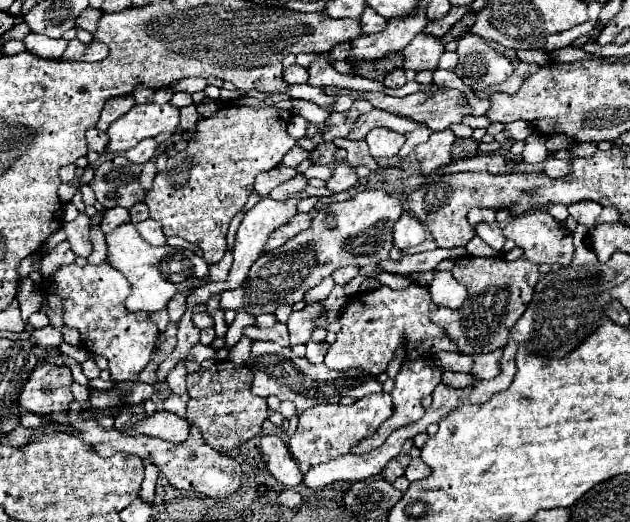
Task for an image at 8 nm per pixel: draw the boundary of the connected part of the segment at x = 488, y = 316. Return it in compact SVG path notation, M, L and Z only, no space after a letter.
M462 257L456 261L452 275L458 283L468 289L466 303L450 311L446 307L438 307L430 317L436 325L444 327L448 337L458 343L458 349L466 355L490 353L498 347L504 347L508 341L508 333L514 323L526 311L526 305L532 299L534 285L538 281L538 265L520 257L518 261L506 261L502 257Z

